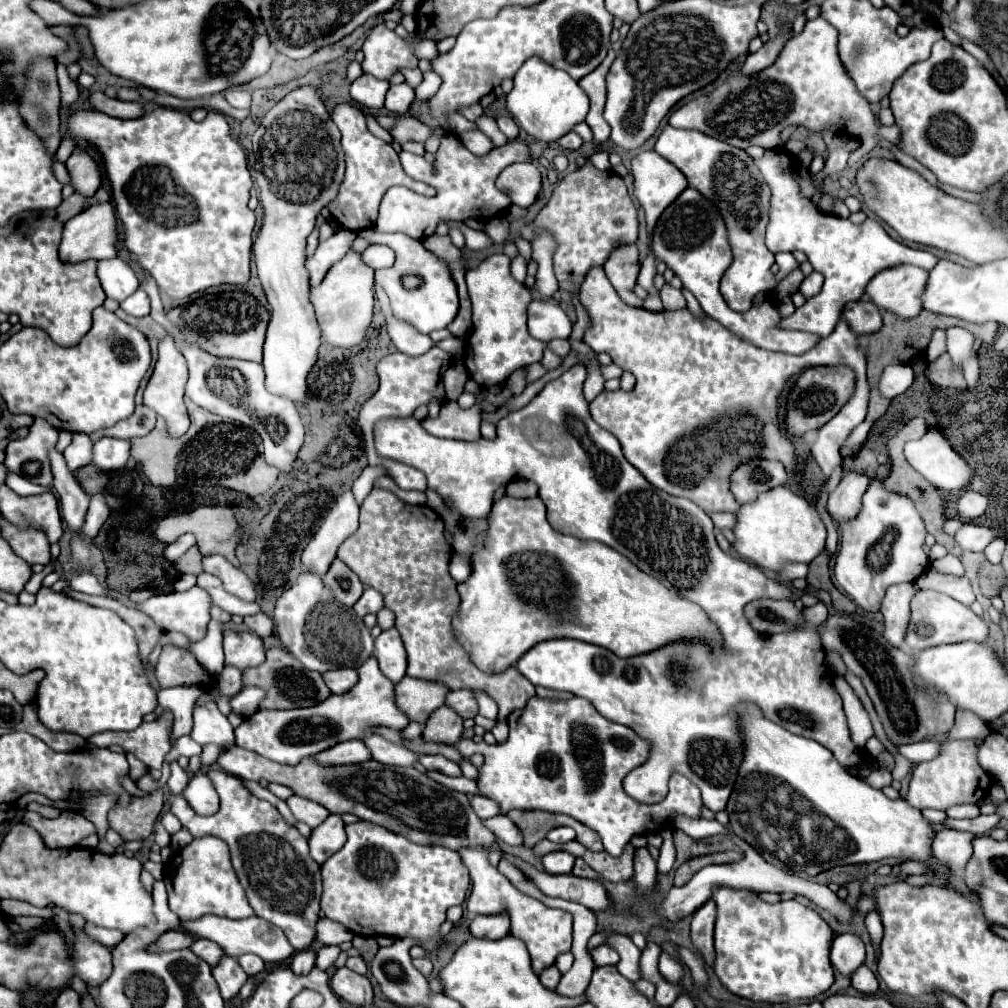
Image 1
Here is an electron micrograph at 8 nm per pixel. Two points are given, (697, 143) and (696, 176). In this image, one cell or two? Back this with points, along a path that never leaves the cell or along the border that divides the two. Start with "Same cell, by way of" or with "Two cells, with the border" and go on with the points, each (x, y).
Same cell, by way of (706, 160)

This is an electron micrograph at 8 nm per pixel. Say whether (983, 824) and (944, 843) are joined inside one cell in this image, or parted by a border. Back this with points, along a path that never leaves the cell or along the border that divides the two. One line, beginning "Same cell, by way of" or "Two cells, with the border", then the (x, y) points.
Two cells, with the border (943, 826), (971, 832), (971, 834), (974, 834), (976, 836)

